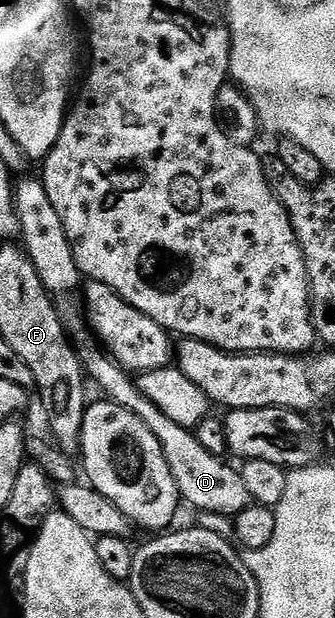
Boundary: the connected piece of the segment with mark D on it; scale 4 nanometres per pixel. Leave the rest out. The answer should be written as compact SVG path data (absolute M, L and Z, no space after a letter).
M100 347L81 348L79 352L81 367L85 369L86 377L93 380L102 388L104 395L112 400L114 404L131 410L159 438L159 446L163 446L163 454L167 454L167 466L171 466L171 474L175 478L175 486L179 490L182 501L186 505L198 508L198 513L213 513L226 517L235 517L250 504L247 486L243 486L243 478L236 467L225 464L222 457L215 454L207 454L203 446L199 446L196 435L190 429L179 426L179 422L171 422L167 414L163 414L137 388L134 377L126 372L120 364L114 362L112 356L106 354Z

